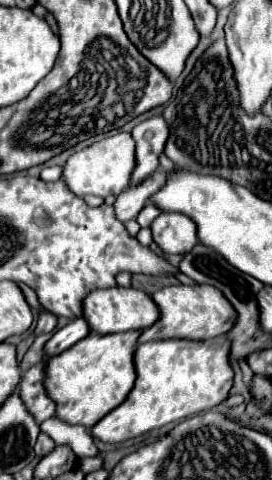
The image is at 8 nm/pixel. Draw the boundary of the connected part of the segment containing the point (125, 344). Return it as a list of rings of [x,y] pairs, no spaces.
[[[138,331],[128,333],[108,333],[108,335],[88,335],[78,341],[62,355],[56,355],[48,361],[46,367],[46,391],[56,401],[56,417],[70,425],[94,427],[104,415],[116,409],[132,391],[136,379],[134,351]]]

